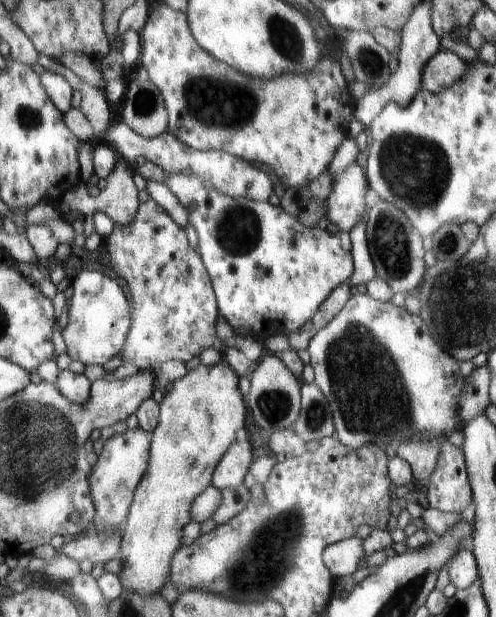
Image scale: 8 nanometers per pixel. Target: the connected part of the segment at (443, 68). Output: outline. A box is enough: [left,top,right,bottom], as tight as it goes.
[422,51,466,93]

